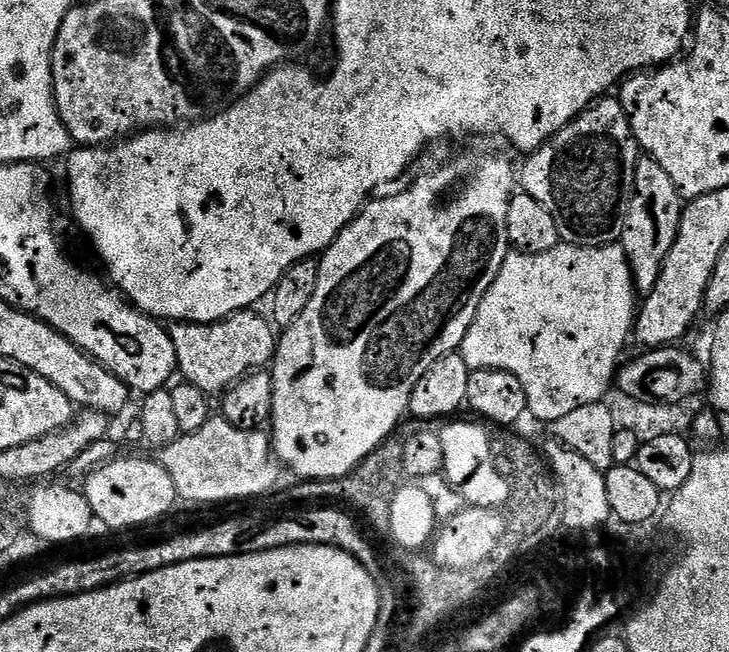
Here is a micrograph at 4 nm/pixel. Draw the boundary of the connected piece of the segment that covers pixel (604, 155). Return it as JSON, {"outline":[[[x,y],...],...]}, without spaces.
{"outline":[[[601,98],[589,104],[544,147],[531,153],[522,164],[519,187],[523,195],[534,198],[534,202],[547,204],[556,219],[561,241],[577,244],[580,248],[600,248],[604,244],[617,243],[623,237],[632,201],[638,145],[632,134],[632,123],[628,121],[628,115],[624,113],[619,99],[608,99]]]}

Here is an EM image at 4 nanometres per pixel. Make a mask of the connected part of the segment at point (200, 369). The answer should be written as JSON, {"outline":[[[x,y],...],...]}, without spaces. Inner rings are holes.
{"outline":[[[256,310],[236,312],[213,324],[193,324],[191,322],[176,322],[171,325],[170,335],[174,342],[176,366],[181,376],[187,383],[202,389],[203,392],[215,394],[223,388],[228,388],[232,383],[243,381],[249,374],[255,373],[263,366],[271,365],[278,343],[277,333],[272,333],[272,328],[256,313]]]}

